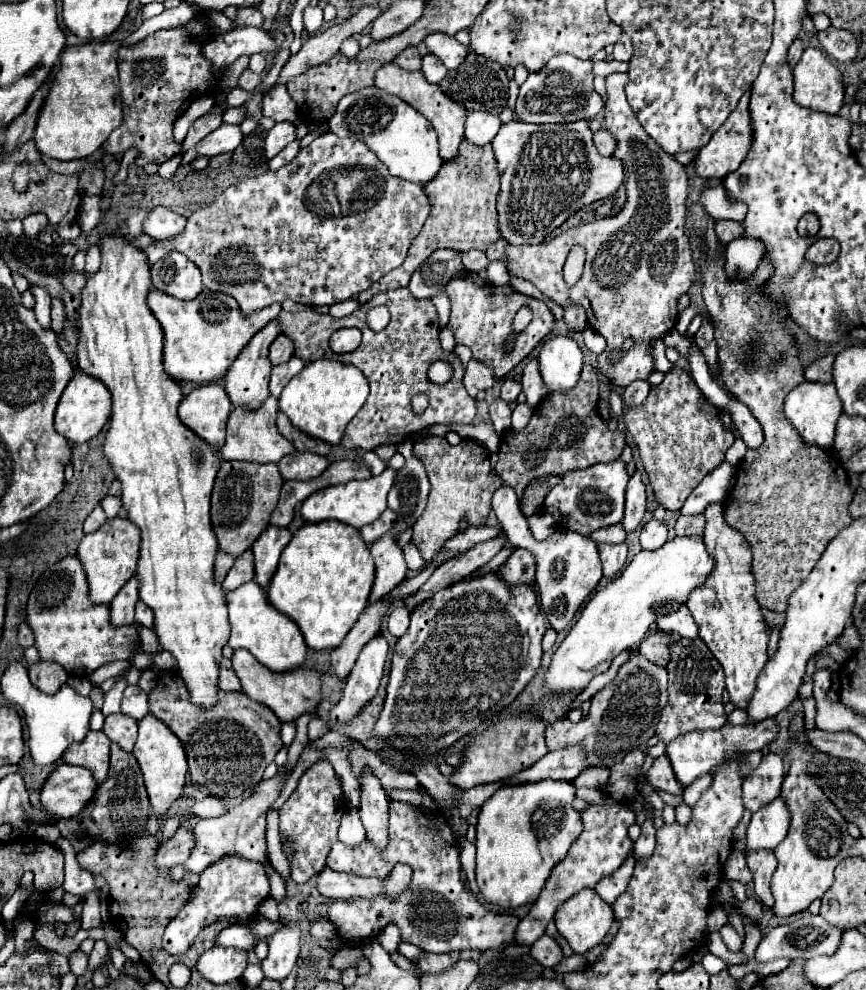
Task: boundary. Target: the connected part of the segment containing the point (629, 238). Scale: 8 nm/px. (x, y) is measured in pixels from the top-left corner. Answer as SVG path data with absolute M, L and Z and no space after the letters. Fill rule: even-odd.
M612 73L606 77L608 101L604 109L604 125L618 141L614 157L622 161L624 173L626 173L624 187L628 193L628 201L622 207L622 211L616 217L604 217L592 223L584 223L582 227L572 227L548 243L520 245L520 247L506 245L506 261L508 261L508 271L512 275L534 283L544 295L548 295L558 305L578 303L586 309L590 327L606 339L606 351L598 355L598 369L602 375L610 379L612 385L620 385L620 387L626 387L638 379L646 381L650 377L650 373L654 371L654 359L650 353L650 345L658 339L664 339L674 329L676 319L678 319L678 309L676 309L678 297L688 293L696 277L696 269L692 263L692 251L688 245L688 237L684 233L684 213L686 213L686 195L688 195L686 193L688 177L686 177L684 165L672 159L666 151L662 151L662 147L658 147L652 141L650 135L646 135L632 107L626 101L626 95L624 95L626 83L628 83L628 73ZM574 245L582 245L586 249L586 255L588 255L586 269L574 287L566 287L564 277L562 277L562 267ZM624 339L634 341L630 351L616 365L606 365L608 353L620 347Z

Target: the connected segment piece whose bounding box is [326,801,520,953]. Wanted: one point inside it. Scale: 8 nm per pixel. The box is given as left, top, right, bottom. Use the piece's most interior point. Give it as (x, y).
(438, 914)

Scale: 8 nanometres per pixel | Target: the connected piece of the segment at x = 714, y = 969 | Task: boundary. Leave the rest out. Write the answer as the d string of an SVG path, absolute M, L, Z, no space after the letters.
M706 953L706 955L702 957L702 965L704 965L704 969L706 969L708 973L720 973L720 971L724 971L724 969L728 967L726 961L722 961L720 957L716 957L716 955L712 955L712 953Z

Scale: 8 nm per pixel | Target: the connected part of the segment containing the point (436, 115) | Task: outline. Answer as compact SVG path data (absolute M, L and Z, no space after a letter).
M386 63L384 67L378 69L374 85L378 89L384 89L384 91L404 99L408 105L412 105L418 113L422 113L432 123L432 127L436 129L438 139L440 139L440 155L444 161L452 161L458 157L458 149L460 149L460 143L464 139L464 121L466 121L466 109L460 103L454 103L452 99L448 99L438 89L438 85L430 85L420 71L414 71L414 73L402 71L394 63Z

